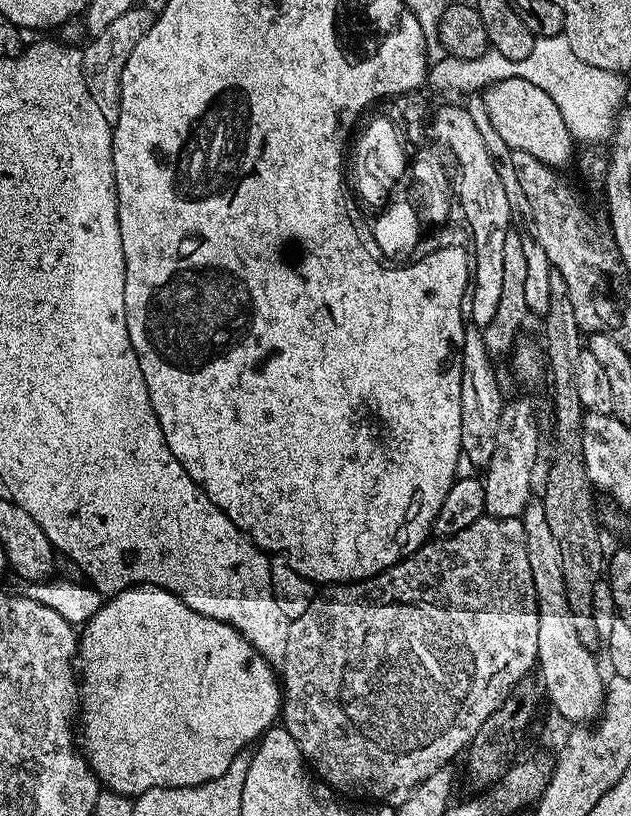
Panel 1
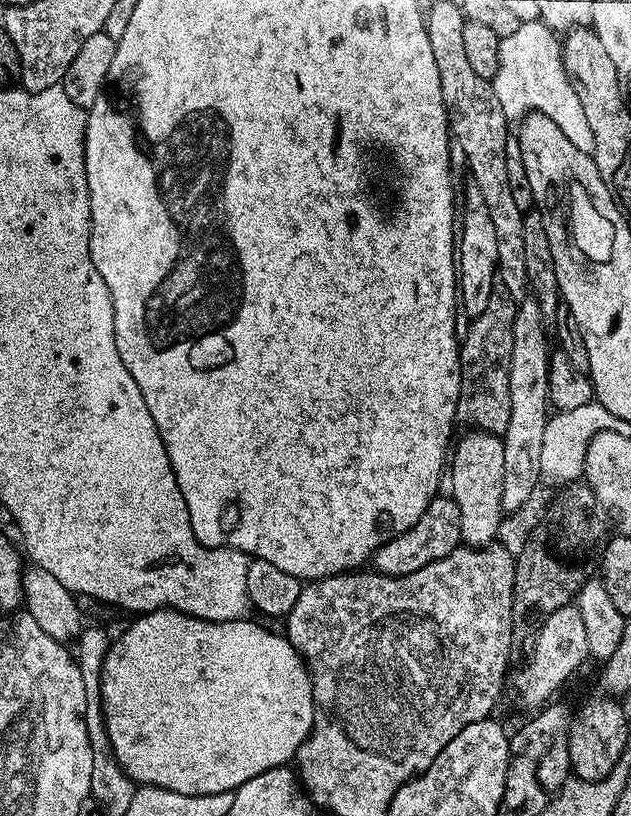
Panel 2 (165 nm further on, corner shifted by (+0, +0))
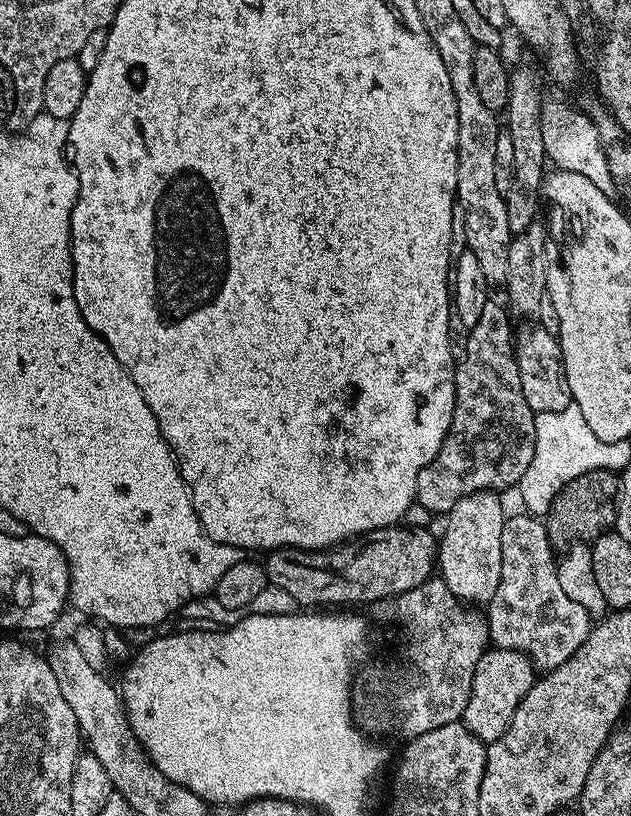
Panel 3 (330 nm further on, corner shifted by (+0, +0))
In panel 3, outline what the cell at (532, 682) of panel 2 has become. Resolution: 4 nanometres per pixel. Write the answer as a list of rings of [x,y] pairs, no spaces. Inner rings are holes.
[[[508,648],[489,651],[472,674],[472,684],[462,717],[464,727],[485,742],[498,739],[508,729],[522,698],[532,688],[532,672],[534,673],[534,665],[522,652]]]

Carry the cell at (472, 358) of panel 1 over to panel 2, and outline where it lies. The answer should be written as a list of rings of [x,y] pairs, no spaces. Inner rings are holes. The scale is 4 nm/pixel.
[[[480,429],[467,431],[461,439],[457,439],[450,458],[450,495],[458,506],[461,517],[461,541],[469,547],[484,547],[497,539],[504,513],[501,510],[503,487],[503,471],[505,470],[505,446],[503,439],[497,433],[483,432]]]

